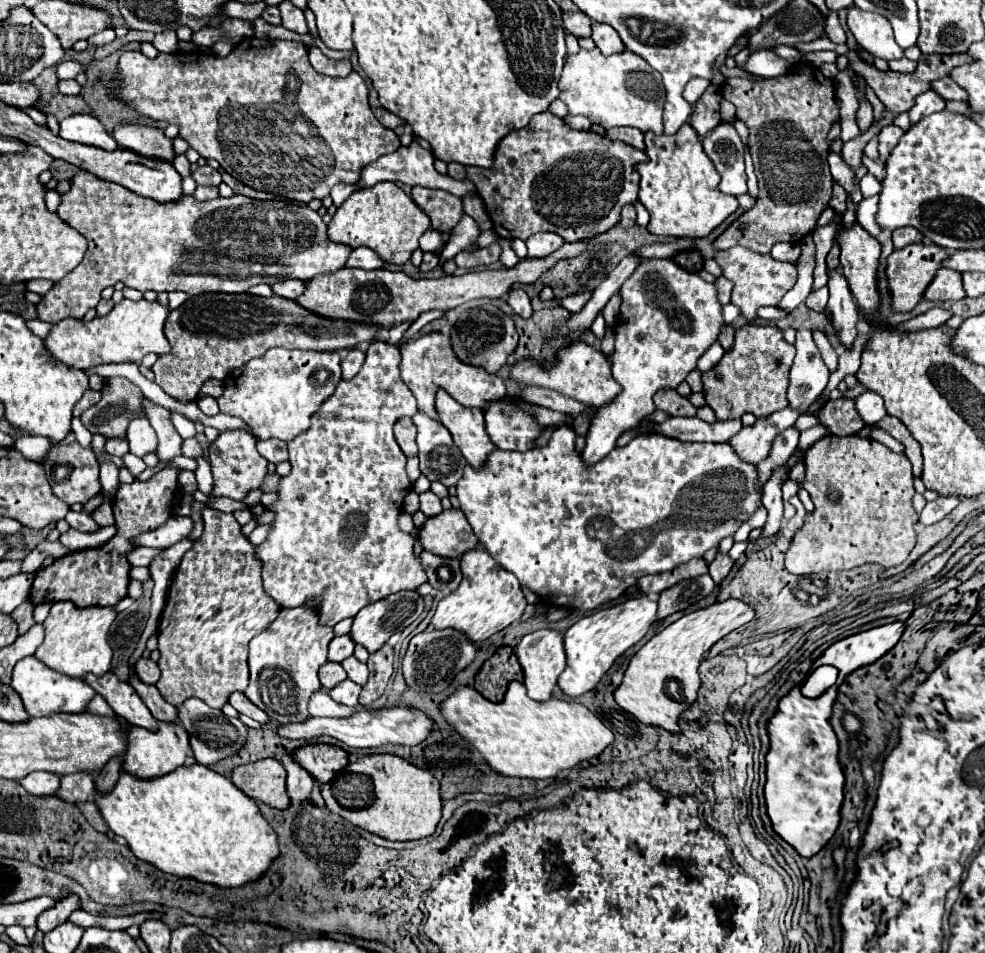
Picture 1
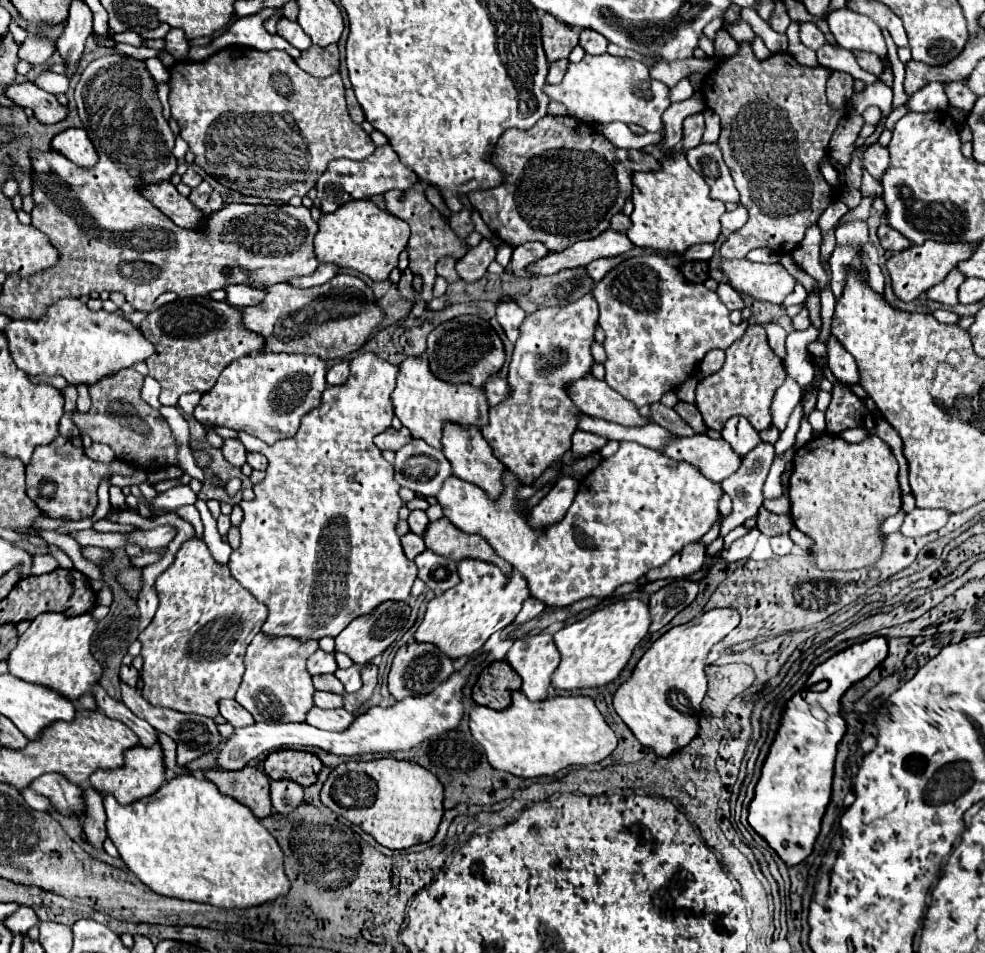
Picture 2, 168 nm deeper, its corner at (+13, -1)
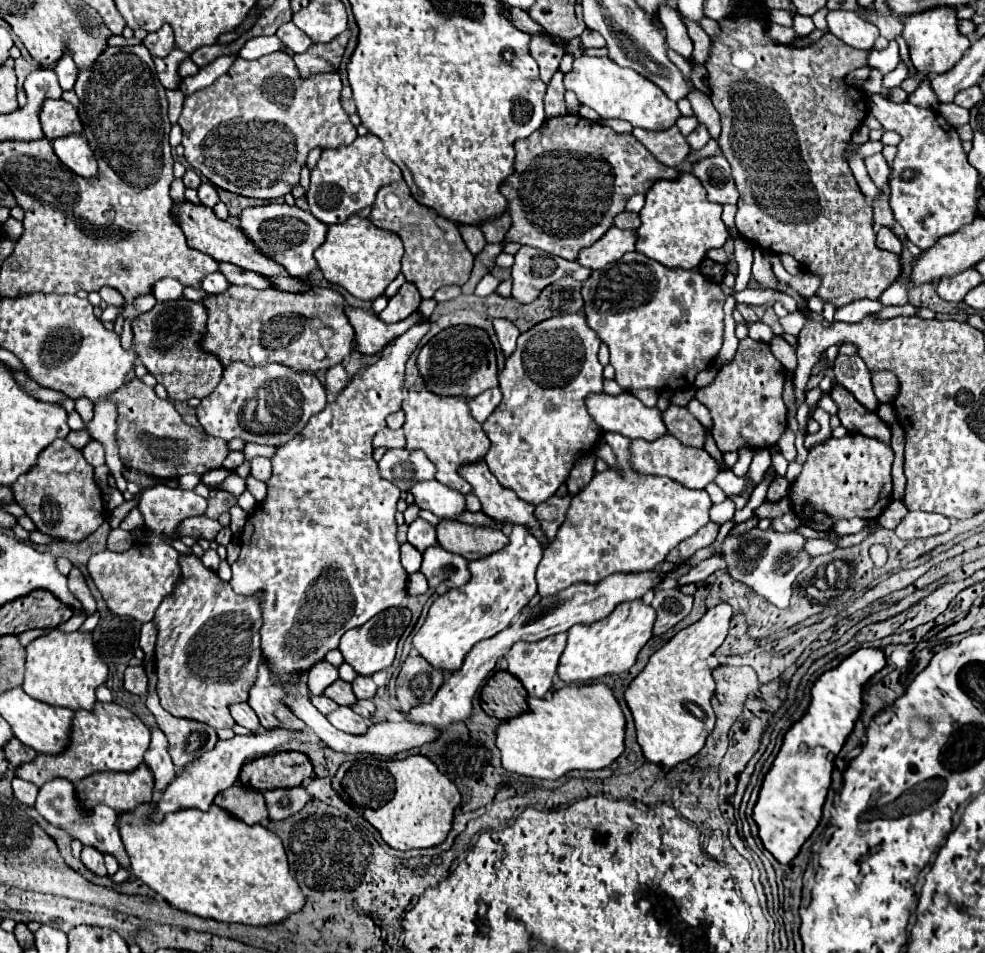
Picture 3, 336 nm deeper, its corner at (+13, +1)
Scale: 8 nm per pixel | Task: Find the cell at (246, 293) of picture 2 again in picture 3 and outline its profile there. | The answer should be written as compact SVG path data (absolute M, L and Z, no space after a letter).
M220 272L210 274L210 276L206 276L206 278L202 280L202 290L206 290L208 294L220 294L220 292L228 290L228 286L230 286L230 282L228 282L226 276L220 274Z

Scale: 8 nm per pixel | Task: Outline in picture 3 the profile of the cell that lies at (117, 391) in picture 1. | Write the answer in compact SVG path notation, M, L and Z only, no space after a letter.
M146 374L142 380L132 378L122 388L112 392L112 396L100 400L116 404L116 442L122 464L156 478L180 478L184 474L204 474L212 468L220 468L228 456L226 440L200 434L180 418L170 400L160 400L146 384L154 388L158 382L150 374Z

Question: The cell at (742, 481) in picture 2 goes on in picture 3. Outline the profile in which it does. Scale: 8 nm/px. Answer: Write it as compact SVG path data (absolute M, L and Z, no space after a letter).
M730 468L722 470L714 480L728 496L740 496L748 488L748 476L736 476Z

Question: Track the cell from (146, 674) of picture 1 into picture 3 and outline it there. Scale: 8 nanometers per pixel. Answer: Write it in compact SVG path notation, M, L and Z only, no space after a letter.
M128 666L124 672L124 688L132 694L144 696L146 686L148 686L148 678L146 678L144 668L142 666Z

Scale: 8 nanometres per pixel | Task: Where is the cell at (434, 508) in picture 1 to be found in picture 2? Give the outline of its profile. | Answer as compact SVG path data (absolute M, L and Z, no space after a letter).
M414 510L414 512L410 512L408 524L410 524L410 530L412 530L416 536L424 536L426 526L428 526L428 516L426 516L426 512L424 512L424 510Z

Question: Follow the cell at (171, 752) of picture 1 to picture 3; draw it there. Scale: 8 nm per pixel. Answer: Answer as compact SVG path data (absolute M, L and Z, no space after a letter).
M146 764L136 772L98 772L76 784L76 794L86 808L108 804L114 810L128 812L140 802L150 802L154 794L154 776Z

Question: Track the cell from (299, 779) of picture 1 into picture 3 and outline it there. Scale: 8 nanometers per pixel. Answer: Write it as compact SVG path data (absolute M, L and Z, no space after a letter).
M298 786L298 788L284 788L284 790L268 790L264 792L266 808L270 812L272 820L284 820L298 810L304 808L304 804L310 800L310 794Z

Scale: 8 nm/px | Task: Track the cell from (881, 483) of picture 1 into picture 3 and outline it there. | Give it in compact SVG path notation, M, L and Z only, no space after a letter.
M848 434L846 438L828 438L808 452L802 474L790 486L788 498L800 522L812 520L816 512L824 512L832 522L848 518L876 520L890 504L894 452L888 444L862 434Z

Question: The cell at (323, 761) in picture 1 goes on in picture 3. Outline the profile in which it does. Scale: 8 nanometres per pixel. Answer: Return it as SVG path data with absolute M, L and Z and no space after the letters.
M276 752L276 754L268 754L268 756L260 756L248 764L244 764L242 774L240 774L240 782L244 786L250 788L258 788L258 790L274 790L274 788L290 788L290 786L302 786L304 780L312 778L312 762L308 760L308 756L304 756L302 752Z

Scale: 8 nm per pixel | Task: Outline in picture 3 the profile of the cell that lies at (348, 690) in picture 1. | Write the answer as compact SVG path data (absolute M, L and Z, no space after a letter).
M324 694L314 696L314 698L312 698L312 704L314 704L322 714L330 714L330 712L334 712L334 710L338 708L338 704L336 704L332 698L324 696Z

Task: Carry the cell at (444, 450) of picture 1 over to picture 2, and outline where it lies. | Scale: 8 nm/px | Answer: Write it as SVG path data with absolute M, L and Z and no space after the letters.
M412 440L396 450L396 482L422 496L434 496L450 472L450 462L442 450L428 446L424 440Z

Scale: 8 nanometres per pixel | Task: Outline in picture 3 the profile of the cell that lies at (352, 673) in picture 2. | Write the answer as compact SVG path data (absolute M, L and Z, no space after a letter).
M356 676L356 680L352 682L352 688L356 698L372 698L376 694L376 684L372 682L370 676Z

